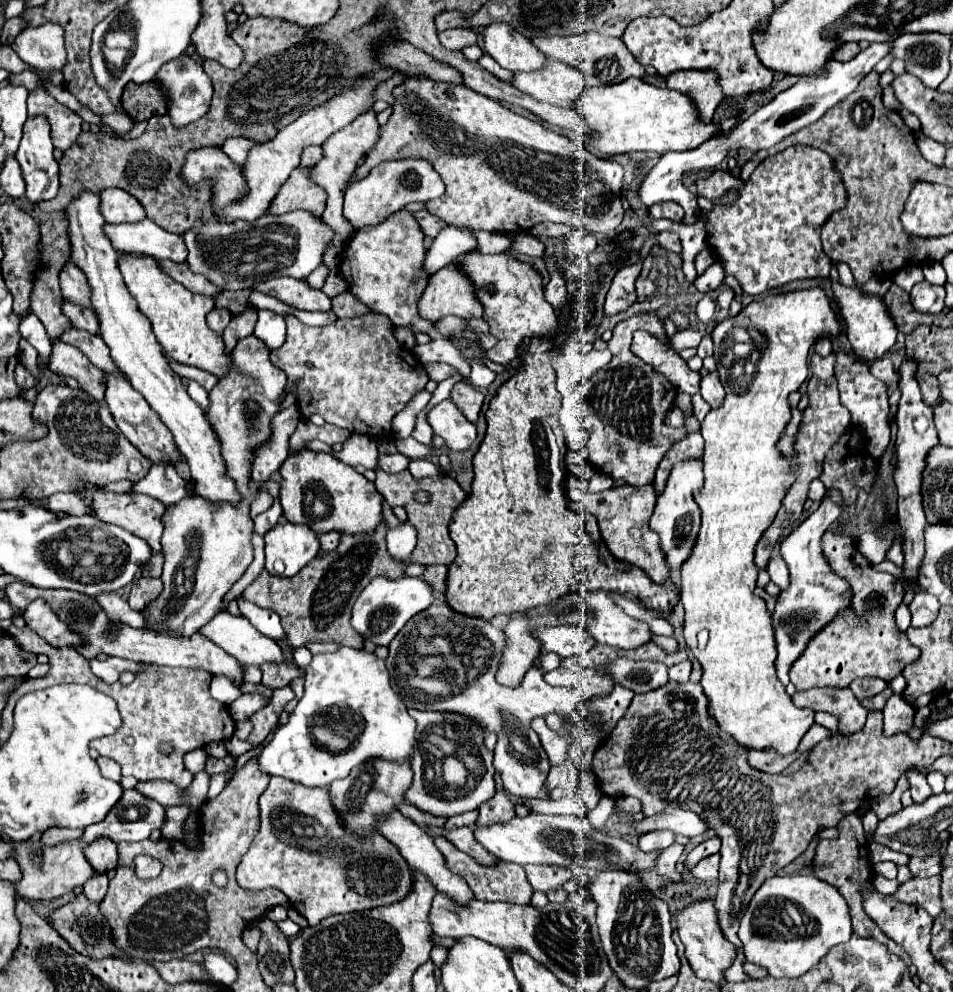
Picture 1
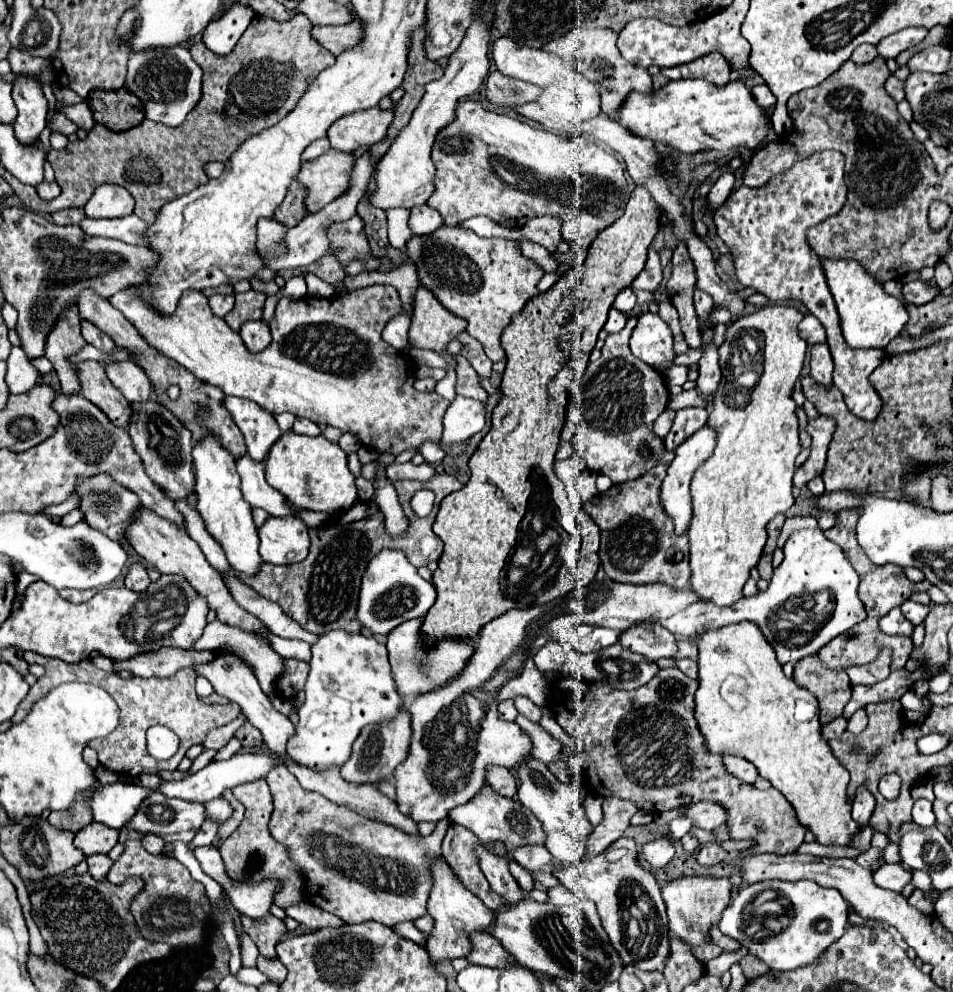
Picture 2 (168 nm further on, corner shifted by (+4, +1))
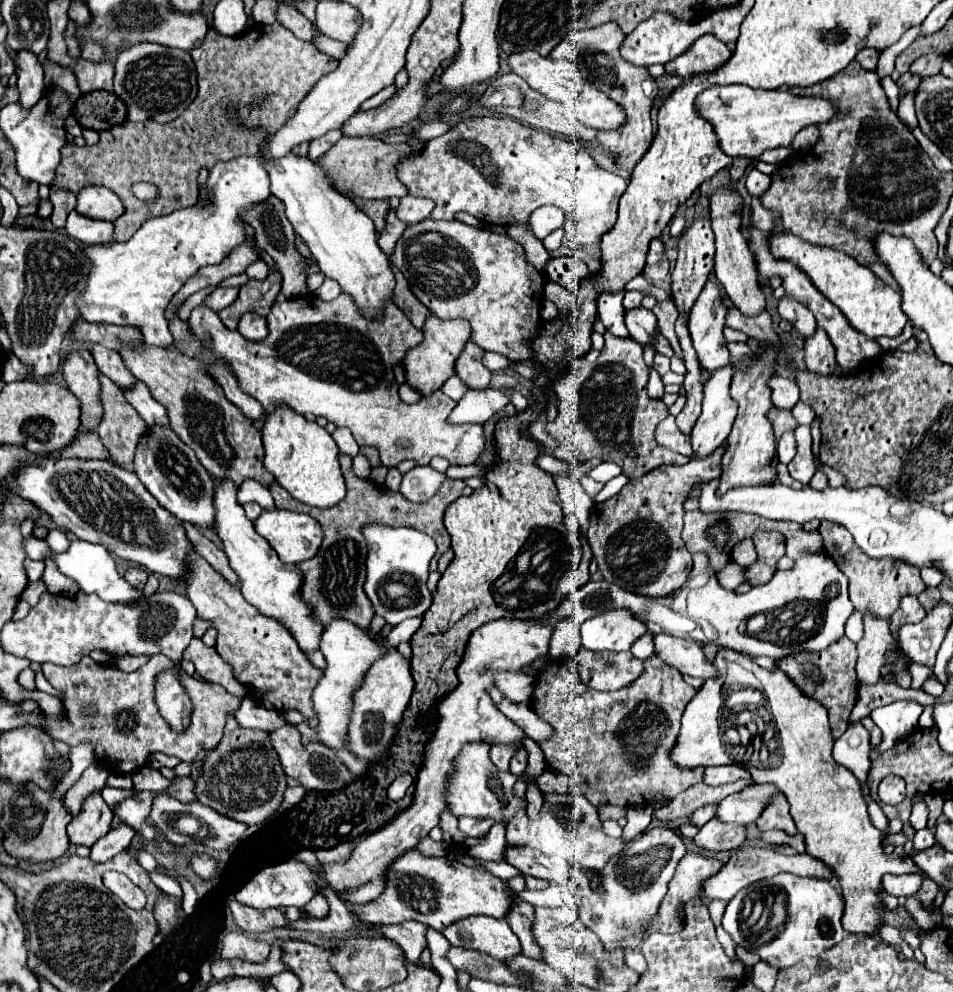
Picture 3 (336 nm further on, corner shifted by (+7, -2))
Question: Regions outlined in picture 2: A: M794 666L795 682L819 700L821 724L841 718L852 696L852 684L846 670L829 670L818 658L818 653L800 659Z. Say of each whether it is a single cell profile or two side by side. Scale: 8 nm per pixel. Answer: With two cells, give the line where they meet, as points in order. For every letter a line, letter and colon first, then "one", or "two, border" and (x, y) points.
A: one

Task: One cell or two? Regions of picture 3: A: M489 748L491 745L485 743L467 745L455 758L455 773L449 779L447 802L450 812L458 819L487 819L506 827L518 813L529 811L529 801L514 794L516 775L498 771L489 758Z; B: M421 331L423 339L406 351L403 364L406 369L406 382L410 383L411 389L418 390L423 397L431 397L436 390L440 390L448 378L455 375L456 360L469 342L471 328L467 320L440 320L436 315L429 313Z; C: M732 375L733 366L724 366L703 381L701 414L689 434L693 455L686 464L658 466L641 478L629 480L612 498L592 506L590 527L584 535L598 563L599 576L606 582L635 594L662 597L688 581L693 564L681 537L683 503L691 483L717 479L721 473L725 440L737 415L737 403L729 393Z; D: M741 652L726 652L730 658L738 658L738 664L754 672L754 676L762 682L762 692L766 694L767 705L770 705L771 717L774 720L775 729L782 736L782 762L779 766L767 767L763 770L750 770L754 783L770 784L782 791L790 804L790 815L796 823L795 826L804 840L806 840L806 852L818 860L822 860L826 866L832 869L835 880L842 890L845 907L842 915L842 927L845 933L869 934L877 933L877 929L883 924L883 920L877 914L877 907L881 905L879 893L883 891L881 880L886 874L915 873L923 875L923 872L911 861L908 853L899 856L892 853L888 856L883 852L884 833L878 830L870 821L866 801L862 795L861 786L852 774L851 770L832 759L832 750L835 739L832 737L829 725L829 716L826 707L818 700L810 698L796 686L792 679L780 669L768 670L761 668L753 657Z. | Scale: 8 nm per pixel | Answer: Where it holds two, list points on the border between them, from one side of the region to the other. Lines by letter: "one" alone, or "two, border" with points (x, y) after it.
A: one
B: one
C: two, border (724, 443), (721, 443), (703, 458), (691, 459)
D: one

